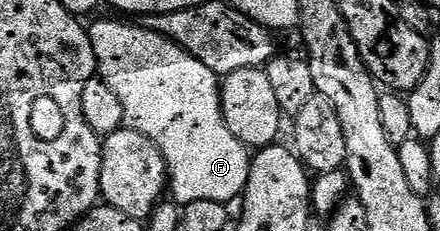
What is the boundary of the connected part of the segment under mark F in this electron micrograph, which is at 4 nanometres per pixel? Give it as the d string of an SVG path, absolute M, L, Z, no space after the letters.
M97 22L94 26L90 25L88 31L97 61L97 74L119 96L125 112L125 126L147 136L147 140L151 140L163 156L172 201L184 208L187 204L195 204L195 200L215 200L229 204L232 198L240 199L249 179L251 150L237 139L231 128L227 128L221 107L219 75L211 72L203 60L195 60L191 52L162 34L145 29L144 25Z

